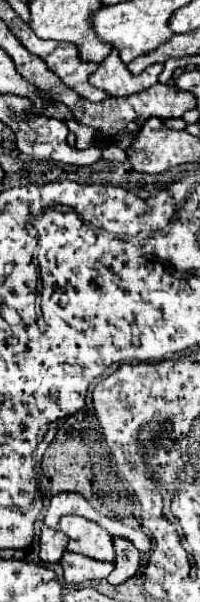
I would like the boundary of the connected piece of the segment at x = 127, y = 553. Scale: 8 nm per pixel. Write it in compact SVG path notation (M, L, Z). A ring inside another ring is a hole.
M113 538L113 546L115 546L115 568L107 576L107 582L119 586L137 574L141 564L141 552L123 538Z

